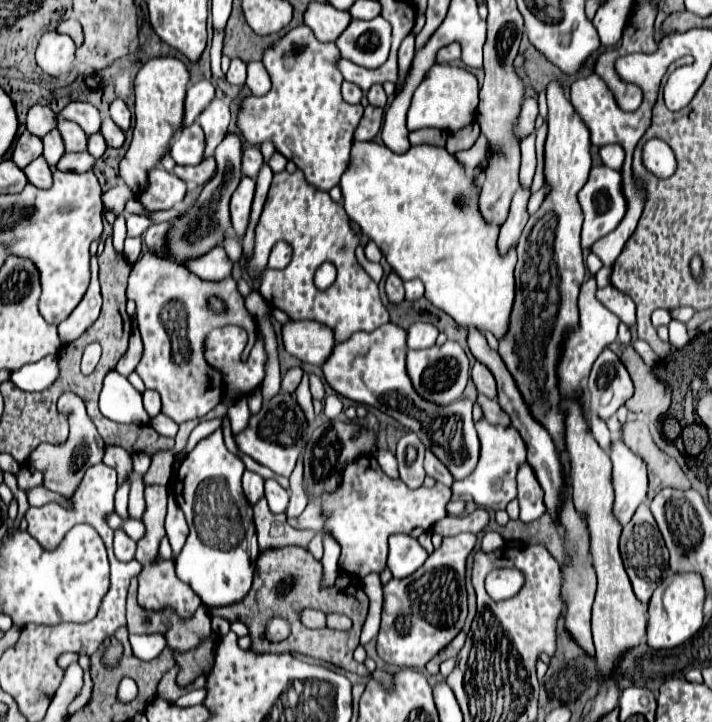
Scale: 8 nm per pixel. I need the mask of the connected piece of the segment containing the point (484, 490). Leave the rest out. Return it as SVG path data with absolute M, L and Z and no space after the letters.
M481 420L475 424L477 426L477 434L481 440L481 458L479 464L475 468L475 472L471 476L467 476L465 480L453 482L451 490L457 496L465 496L469 494L477 506L481 508L493 508L493 510L501 510L505 508L515 496L515 474L519 464L525 462L525 442L523 438L517 434L517 430L513 426L491 426L487 420Z

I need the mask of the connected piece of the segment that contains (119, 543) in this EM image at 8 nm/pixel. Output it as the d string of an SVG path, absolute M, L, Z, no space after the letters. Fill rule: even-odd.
M117 528L115 530L115 556L117 556L117 560L121 560L121 562L133 560L135 550L137 550L137 542L131 540L123 528Z

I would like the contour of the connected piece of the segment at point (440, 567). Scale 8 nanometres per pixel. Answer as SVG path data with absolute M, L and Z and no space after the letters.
M457 534L443 538L441 548L437 548L425 564L413 572L409 578L391 578L385 586L385 604L383 604L383 622L381 630L377 636L377 654L393 666L399 668L425 668L425 664L439 652L443 650L463 628L465 618L467 618L467 590L465 590L465 564L467 556L477 544L475 534Z

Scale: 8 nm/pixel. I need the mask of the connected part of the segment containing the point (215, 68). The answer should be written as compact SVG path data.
M225 30L215 32L215 34L213 34L213 42L211 42L211 72L213 72L213 78L217 78L219 82L225 80L225 74L223 74L223 70L221 70L223 38L225 38Z

